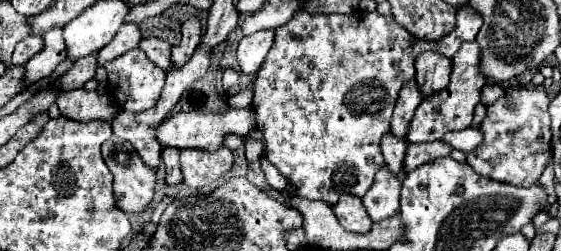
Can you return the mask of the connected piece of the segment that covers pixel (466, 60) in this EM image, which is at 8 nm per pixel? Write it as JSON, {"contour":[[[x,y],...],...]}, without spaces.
{"contour":[[[476,41],[462,43],[458,53],[452,57],[450,83],[444,89],[424,97],[422,105],[416,109],[410,121],[410,129],[406,131],[406,141],[408,143],[430,143],[430,141],[442,139],[450,131],[468,129],[472,123],[474,107],[480,103],[480,93],[484,85],[486,85],[486,77],[480,73],[480,45]]]}

